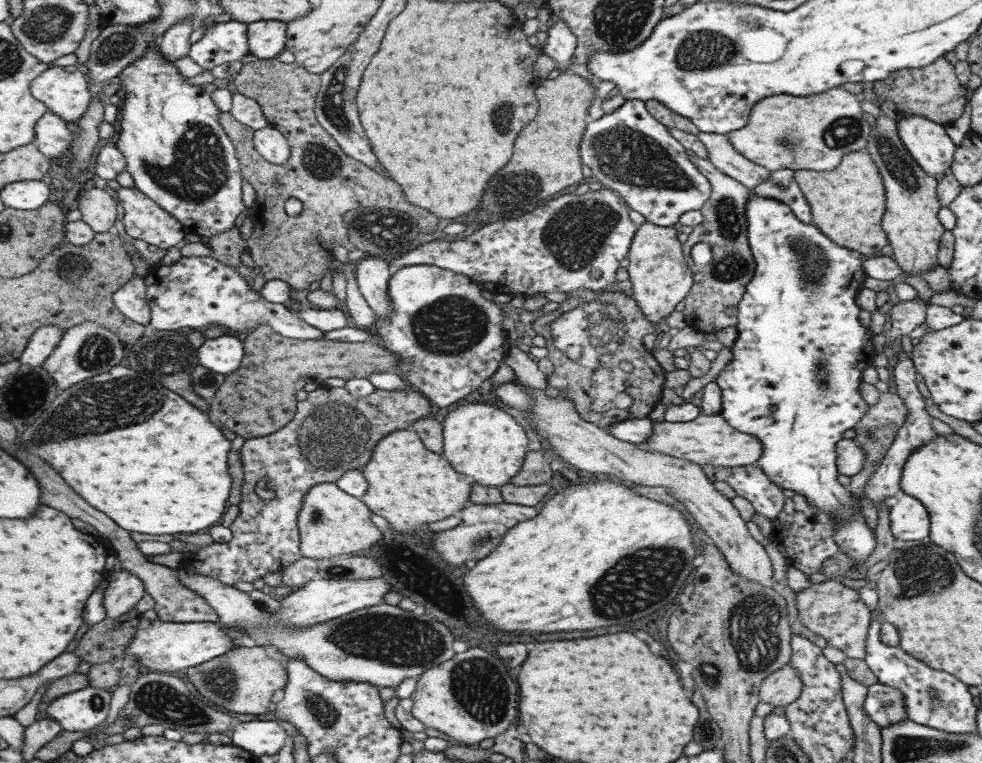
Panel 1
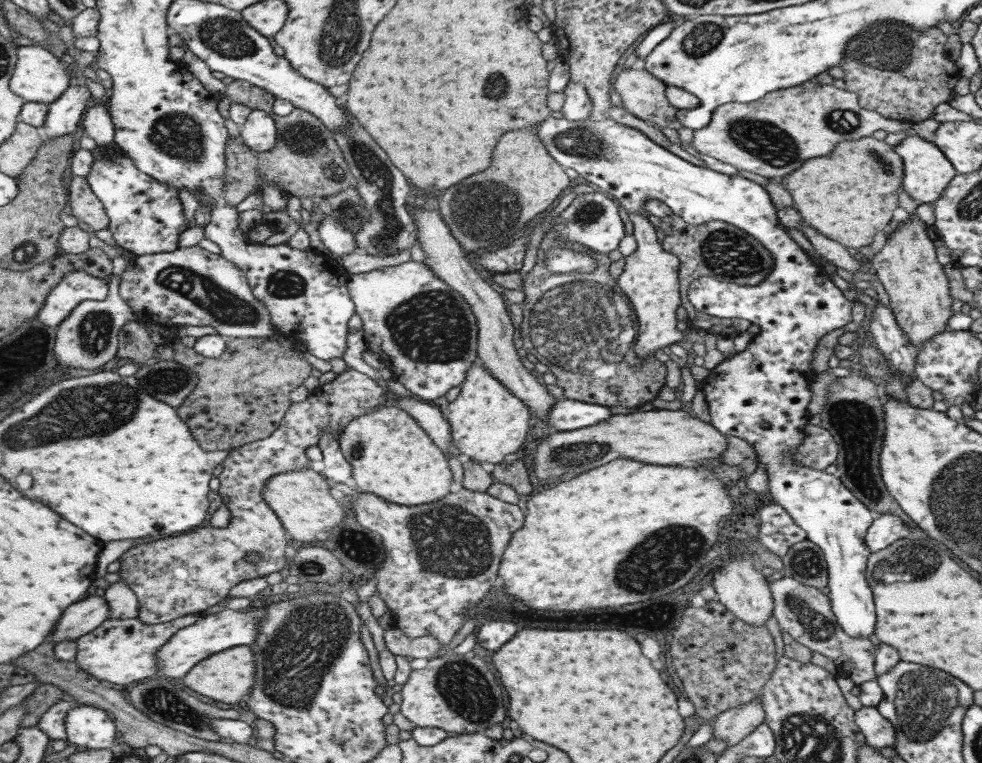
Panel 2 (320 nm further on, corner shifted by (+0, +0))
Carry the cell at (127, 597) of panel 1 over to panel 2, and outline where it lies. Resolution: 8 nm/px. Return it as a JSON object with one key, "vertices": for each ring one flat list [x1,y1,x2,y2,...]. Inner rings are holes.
{"vertices":[[90,593,83,602,77,602,77,606,69,606,69,610,65,610,61,626,53,630,53,638,49,640,59,643,81,638,93,632,108,616,109,607,105,599]]}

